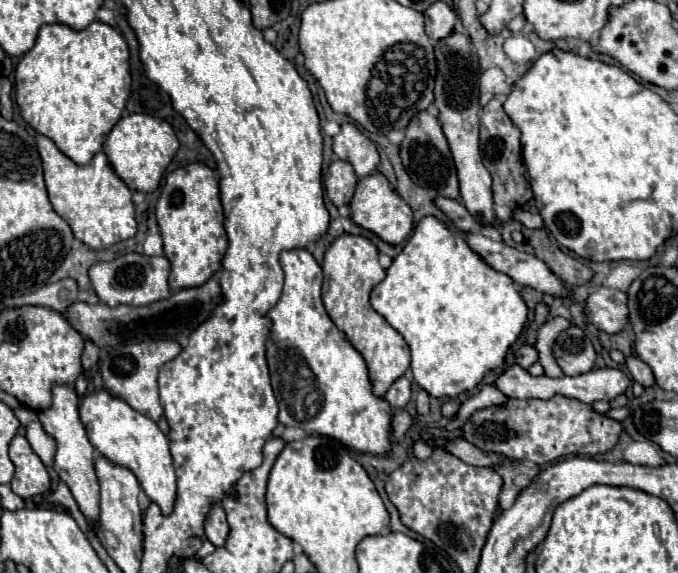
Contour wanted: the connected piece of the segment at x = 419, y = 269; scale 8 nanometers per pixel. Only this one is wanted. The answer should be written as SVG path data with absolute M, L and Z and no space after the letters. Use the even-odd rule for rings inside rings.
M423 218L423 222L419 222L419 224L415 226L415 230L413 230L411 238L407 240L405 248L401 250L401 254L397 254L397 256L393 258L393 264L387 268L385 280L379 282L379 284L373 288L373 292L371 292L371 306L405 338L405 342L407 342L409 348L411 348L411 370L413 370L413 378L415 378L415 382L417 382L423 390L427 390L427 392L429 392L431 396L435 396L435 398L441 398L441 396L451 396L451 398L455 398L455 396L459 396L461 392L475 388L475 386L481 382L481 378L483 378L491 368L501 366L503 360L505 360L505 354L507 354L509 346L517 340L517 336L521 334L523 324L525 324L525 320L527 320L527 304L525 304L521 292L515 288L513 280L511 280L507 274L503 274L503 272L499 272L499 270L495 270L495 268L491 268L491 266L487 266L487 262L483 262L483 258L479 258L479 254L475 254L475 252L467 246L467 242L463 240L461 234L455 234L451 228L447 228L447 226L445 226L443 222L439 222L437 218Z

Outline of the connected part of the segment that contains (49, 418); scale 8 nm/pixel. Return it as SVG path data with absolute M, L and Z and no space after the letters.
M55 384L53 386L53 404L45 410L37 412L37 418L43 426L43 430L55 440L57 444L57 452L55 452L55 460L53 460L53 470L59 474L59 478L69 486L69 490L73 492L81 512L87 516L89 522L93 522L99 514L99 482L95 476L95 464L93 464L93 444L87 436L87 430L83 426L83 422L79 420L79 412L77 412L77 404L79 404L79 396L75 392L73 386L67 384Z

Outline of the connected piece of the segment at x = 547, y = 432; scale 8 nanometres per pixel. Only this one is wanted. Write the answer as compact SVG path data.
M555 394L555 398L549 400L533 398L527 400L527 404L511 398L503 406L477 410L461 428L461 436L479 450L499 452L507 458L529 460L539 466L569 454L605 454L617 444L621 432L623 428L617 420L597 412L591 404L575 402L575 398L563 398L563 394Z

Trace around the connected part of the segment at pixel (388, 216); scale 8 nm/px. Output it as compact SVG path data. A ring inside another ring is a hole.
M381 172L369 174L367 178L361 178L357 182L357 188L355 188L355 194L351 200L351 218L355 224L371 230L387 244L403 242L413 226L411 208L403 202L403 198L399 198L399 194L395 194L389 180Z

